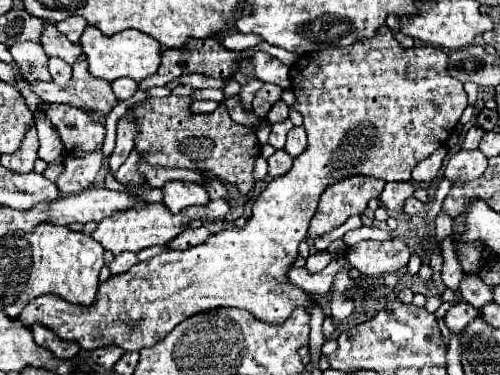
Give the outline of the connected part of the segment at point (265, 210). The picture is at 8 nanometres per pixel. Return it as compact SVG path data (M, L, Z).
M386 24L380 28L380 32L376 32L376 36L368 40L356 40L350 46L330 46L300 56L290 66L292 90L296 94L292 108L304 116L308 146L298 158L294 158L290 172L272 180L254 200L254 214L244 228L224 228L198 246L162 252L152 260L136 262L128 272L110 276L106 282L102 282L98 300L92 306L70 304L60 300L60 296L42 296L32 300L18 316L18 320L28 326L38 322L54 330L62 340L78 342L84 350L114 344L130 352L158 344L182 320L214 308L244 308L266 324L282 324L296 308L310 310L316 304L314 296L294 286L288 280L288 270L298 256L298 244L306 238L306 230L318 208L322 192L350 176L382 178L384 182L406 182L410 180L412 168L420 160L428 158L436 148L444 146L464 108L468 106L468 96L460 80L448 76L446 64L446 52L436 46L414 46L404 50L394 40L394 34Z

